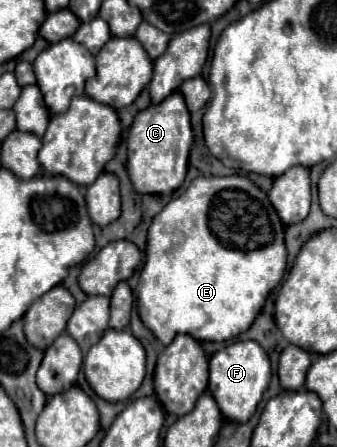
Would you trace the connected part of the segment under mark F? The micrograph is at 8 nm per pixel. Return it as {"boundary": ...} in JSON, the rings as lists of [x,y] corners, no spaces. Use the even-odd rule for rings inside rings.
{"boundary":[[[240,341],[212,355],[208,389],[216,399],[224,417],[228,417],[230,421],[246,423],[256,411],[258,403],[262,401],[262,395],[268,389],[270,377],[272,377],[272,367],[266,351],[256,341]]]}

